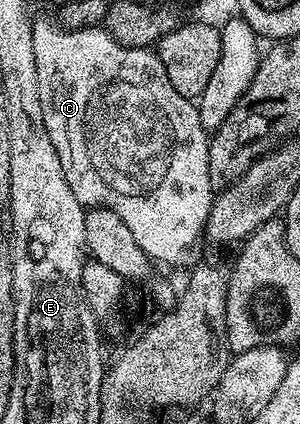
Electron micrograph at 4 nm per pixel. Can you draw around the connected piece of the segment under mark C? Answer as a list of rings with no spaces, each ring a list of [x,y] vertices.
[[[37,17],[32,23],[32,39],[34,40],[34,68],[38,72],[38,100],[42,100],[42,120],[46,120],[46,132],[50,132],[50,140],[58,152],[58,160],[62,164],[66,184],[70,184],[70,192],[74,192],[80,205],[85,208],[105,206],[118,216],[122,216],[126,228],[130,228],[134,240],[138,240],[138,248],[142,248],[142,252],[146,252],[153,263],[182,261],[187,256],[188,249],[202,238],[214,197],[208,163],[210,134],[199,123],[197,103],[179,94],[174,89],[174,84],[170,84],[170,76],[166,76],[166,68],[162,64],[159,53],[148,48],[135,50],[118,44],[103,28],[69,30],[59,21],[51,22],[48,18]]]

